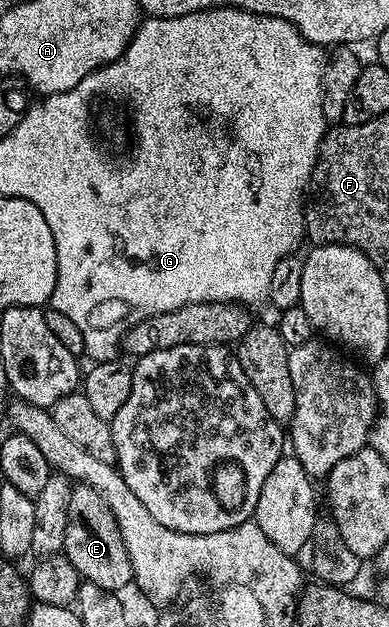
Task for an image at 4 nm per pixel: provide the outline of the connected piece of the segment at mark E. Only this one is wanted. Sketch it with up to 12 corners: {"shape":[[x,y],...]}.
{"shape":[[70,490],[62,553],[79,578],[133,582],[118,521],[101,495]]}

